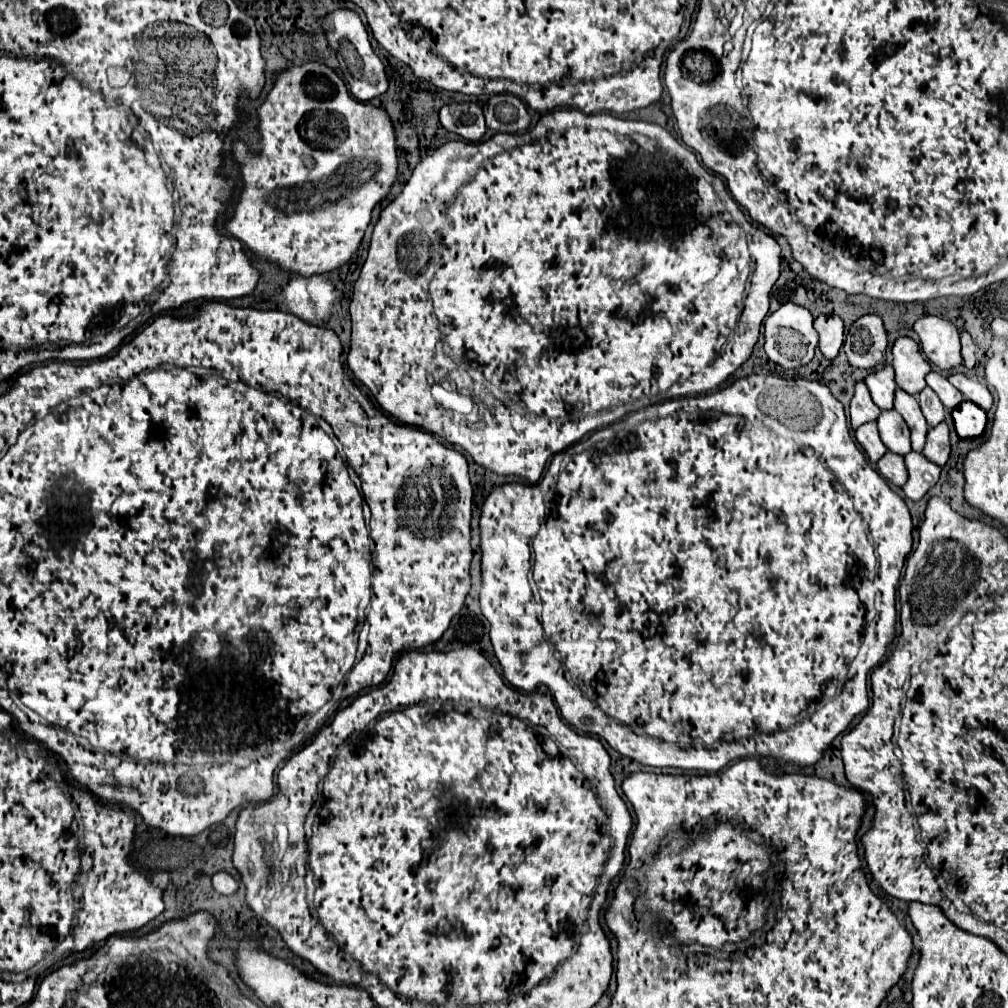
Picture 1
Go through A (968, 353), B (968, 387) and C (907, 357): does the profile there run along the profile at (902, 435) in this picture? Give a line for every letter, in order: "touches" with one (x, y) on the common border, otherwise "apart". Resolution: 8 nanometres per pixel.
A: apart
B: apart
C: apart

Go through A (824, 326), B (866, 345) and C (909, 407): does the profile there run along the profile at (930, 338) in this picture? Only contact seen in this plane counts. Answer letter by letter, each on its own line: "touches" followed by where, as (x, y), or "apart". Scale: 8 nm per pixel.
A: apart
B: apart
C: apart

